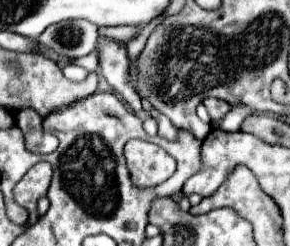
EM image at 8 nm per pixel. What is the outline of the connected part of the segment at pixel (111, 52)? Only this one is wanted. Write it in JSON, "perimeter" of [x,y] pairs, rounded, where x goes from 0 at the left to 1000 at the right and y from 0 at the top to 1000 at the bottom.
{"perimeter":[[[345,150],[338,159],[338,264],[345,264],[352,297],[372,297],[366,329],[379,337],[379,354],[393,370],[407,370],[448,419],[448,435],[469,459],[490,451],[483,394],[441,329],[448,248],[441,248],[441,224],[434,224],[434,183],[400,167],[400,159]]]}

